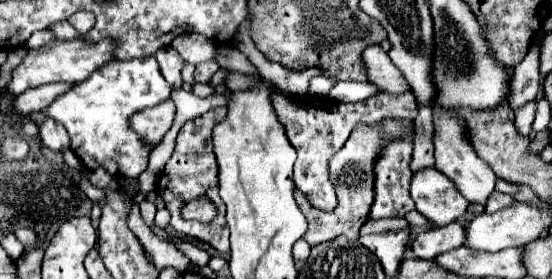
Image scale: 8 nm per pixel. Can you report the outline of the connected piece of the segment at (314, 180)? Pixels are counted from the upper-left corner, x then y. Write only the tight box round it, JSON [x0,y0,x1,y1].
[273,90,417,210]

